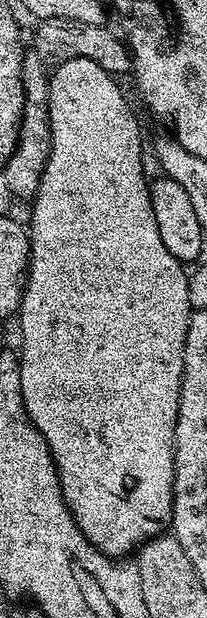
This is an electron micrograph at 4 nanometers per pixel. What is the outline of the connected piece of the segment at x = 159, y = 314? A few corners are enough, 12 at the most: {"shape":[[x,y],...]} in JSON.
{"shape":[[49,77],[21,397],[79,530],[173,518],[191,315],[141,124]]}

